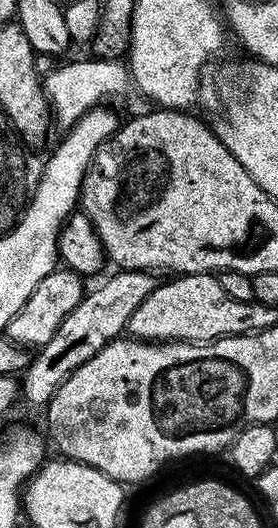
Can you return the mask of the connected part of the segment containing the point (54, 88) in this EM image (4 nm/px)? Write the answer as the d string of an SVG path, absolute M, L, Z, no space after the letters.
M89 57L89 62L68 62L52 70L42 78L44 93L54 115L54 122L63 128L71 128L89 110L97 109L107 98L120 98L130 90L130 70L123 61L111 58Z

